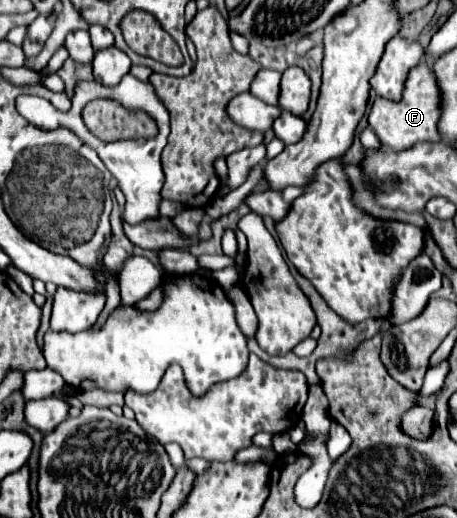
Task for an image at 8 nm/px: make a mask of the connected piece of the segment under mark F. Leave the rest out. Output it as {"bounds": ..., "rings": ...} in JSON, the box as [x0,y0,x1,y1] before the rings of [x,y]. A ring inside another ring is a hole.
{"bounds":[369,63,439,151],"rings":[[[419,63],[417,67],[413,67],[409,71],[405,89],[403,89],[403,97],[399,101],[393,99],[385,99],[385,97],[377,97],[371,113],[369,113],[369,125],[375,131],[375,135],[379,137],[383,147],[391,147],[393,151],[401,151],[401,149],[409,149],[411,145],[419,143],[419,141],[439,141],[439,133],[437,133],[437,119],[439,119],[439,89],[437,89],[437,81],[433,81],[433,71],[425,65]]]}

